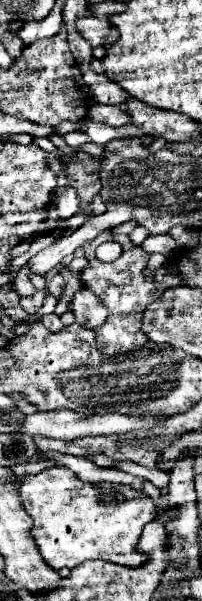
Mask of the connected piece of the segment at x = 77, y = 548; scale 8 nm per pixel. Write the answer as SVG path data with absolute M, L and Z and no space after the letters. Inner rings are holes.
M54 465L48 467L36 475L26 475L20 481L20 499L26 509L26 513L32 517L32 537L36 541L36 547L42 555L42 559L54 569L60 571L62 567L74 569L76 565L82 565L88 559L102 559L126 567L136 567L144 563L144 555L136 551L136 541L148 521L156 517L158 509L152 503L150 497L146 497L140 491L134 491L126 485L114 485L114 483L84 483L80 481L70 469Z

